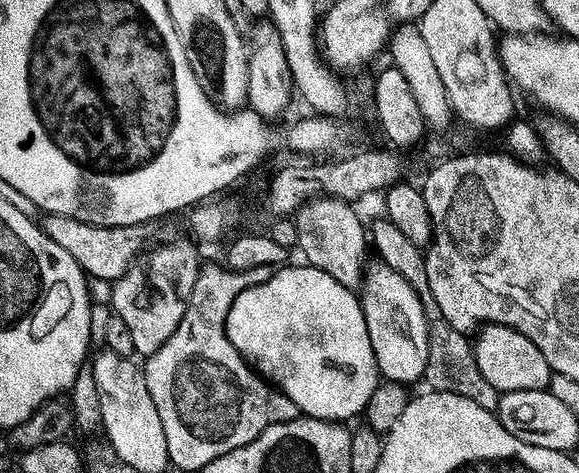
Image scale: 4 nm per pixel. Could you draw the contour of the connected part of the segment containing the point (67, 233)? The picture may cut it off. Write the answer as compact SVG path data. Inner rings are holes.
M46 214L41 217L40 223L44 234L56 242L76 258L87 277L102 279L109 282L118 280L130 267L135 264L140 256L147 251L150 240L149 223L129 224L128 226L100 226L80 222L76 218L68 218L60 214Z

